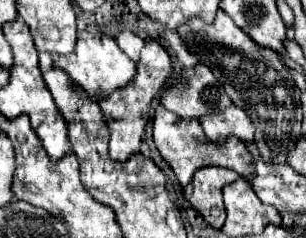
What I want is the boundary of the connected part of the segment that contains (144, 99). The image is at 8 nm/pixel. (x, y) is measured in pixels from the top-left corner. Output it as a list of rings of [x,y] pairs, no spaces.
[[[152,39],[146,41],[146,47],[144,47],[136,67],[138,67],[138,73],[136,73],[134,81],[130,83],[130,87],[124,87],[122,91],[116,91],[114,95],[100,101],[100,109],[102,109],[102,113],[108,121],[108,129],[110,129],[110,157],[120,163],[126,163],[132,155],[142,151],[144,129],[148,125],[146,113],[150,113],[152,99],[158,97],[161,89],[168,85],[168,81],[174,75],[172,57],[158,41],[152,41]]]

